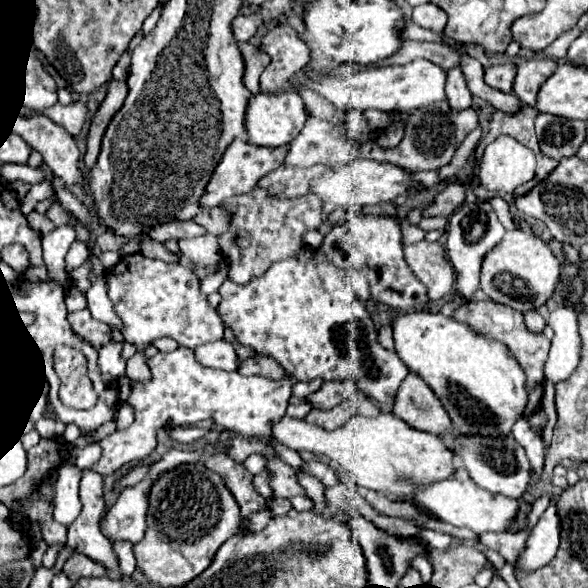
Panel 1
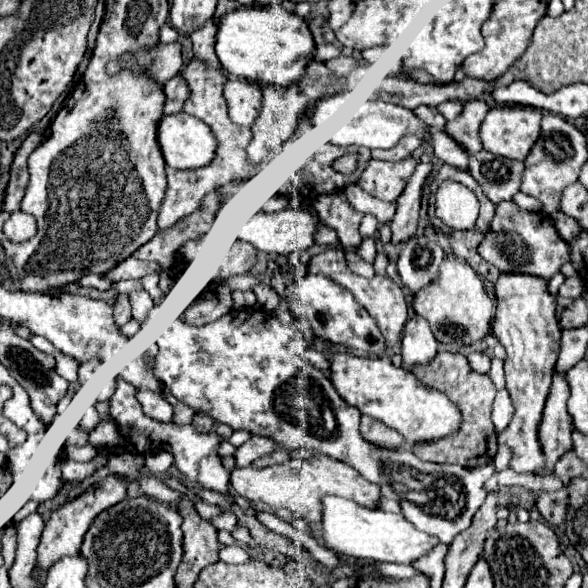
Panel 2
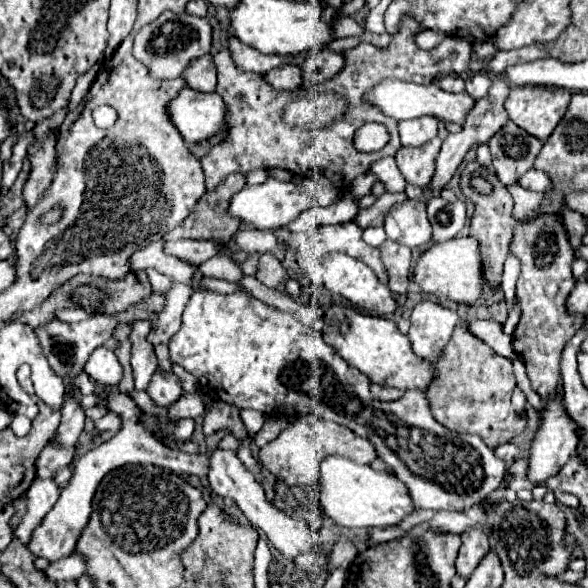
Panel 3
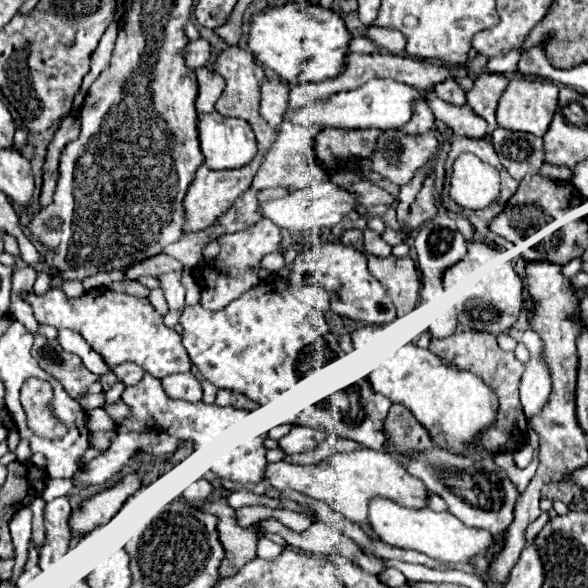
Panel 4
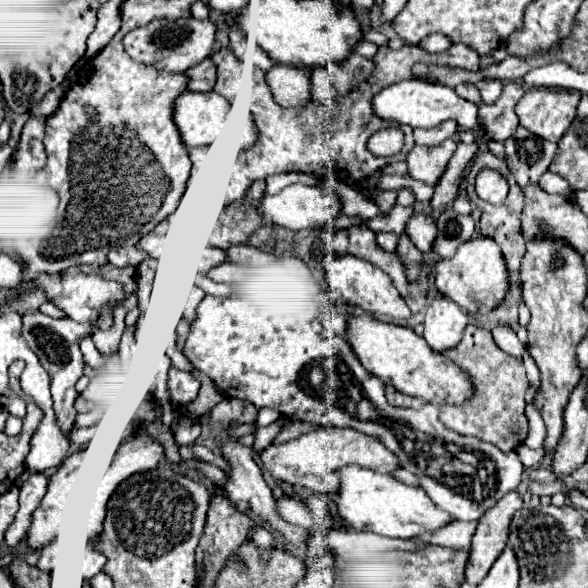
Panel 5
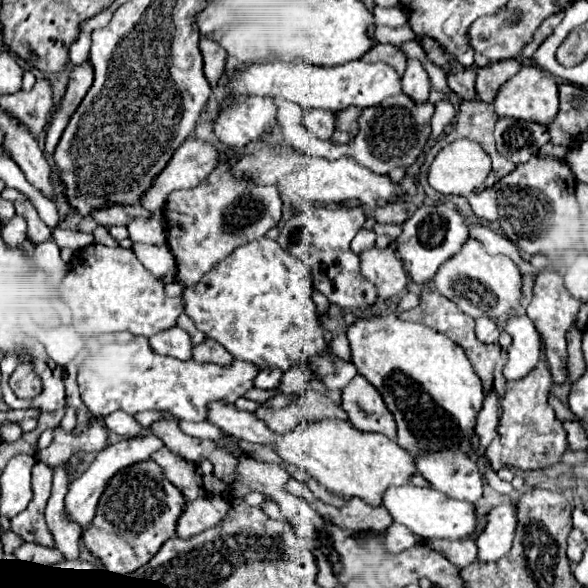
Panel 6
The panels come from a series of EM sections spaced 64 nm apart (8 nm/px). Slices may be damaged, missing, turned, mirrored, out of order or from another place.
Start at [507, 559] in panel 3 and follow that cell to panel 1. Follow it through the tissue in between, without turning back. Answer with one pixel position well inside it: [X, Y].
[587, 583]

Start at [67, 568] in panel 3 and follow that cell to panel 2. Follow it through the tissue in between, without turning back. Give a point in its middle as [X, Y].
[67, 581]

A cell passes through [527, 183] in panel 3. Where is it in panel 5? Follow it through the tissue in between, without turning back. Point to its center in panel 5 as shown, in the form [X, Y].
[553, 184]

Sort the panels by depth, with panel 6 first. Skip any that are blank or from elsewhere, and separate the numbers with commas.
6, 1, 4, 2, 5, 3

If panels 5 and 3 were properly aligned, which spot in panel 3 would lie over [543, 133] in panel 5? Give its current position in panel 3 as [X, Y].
[532, 129]

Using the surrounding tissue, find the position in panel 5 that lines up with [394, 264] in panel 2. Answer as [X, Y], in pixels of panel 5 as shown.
[424, 240]

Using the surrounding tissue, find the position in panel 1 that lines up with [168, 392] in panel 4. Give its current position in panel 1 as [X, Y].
[198, 365]

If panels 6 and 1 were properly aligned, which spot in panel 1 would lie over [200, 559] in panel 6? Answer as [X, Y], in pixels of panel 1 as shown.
[255, 565]

